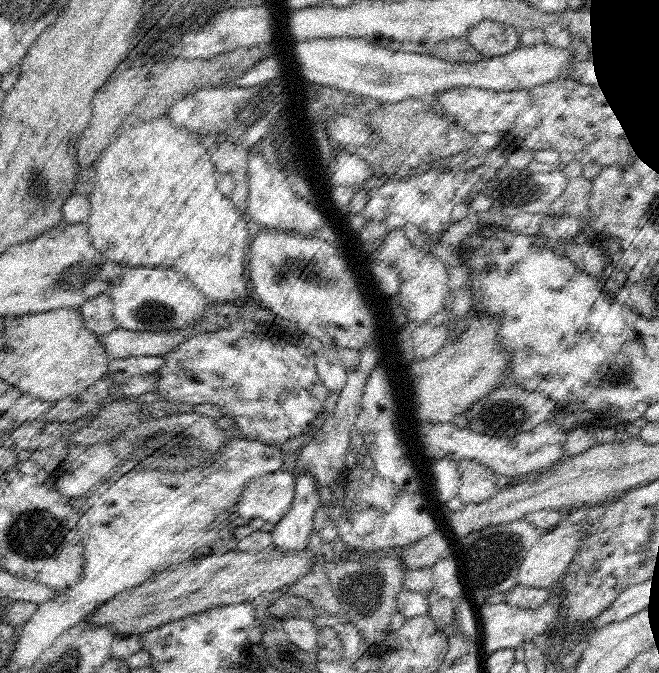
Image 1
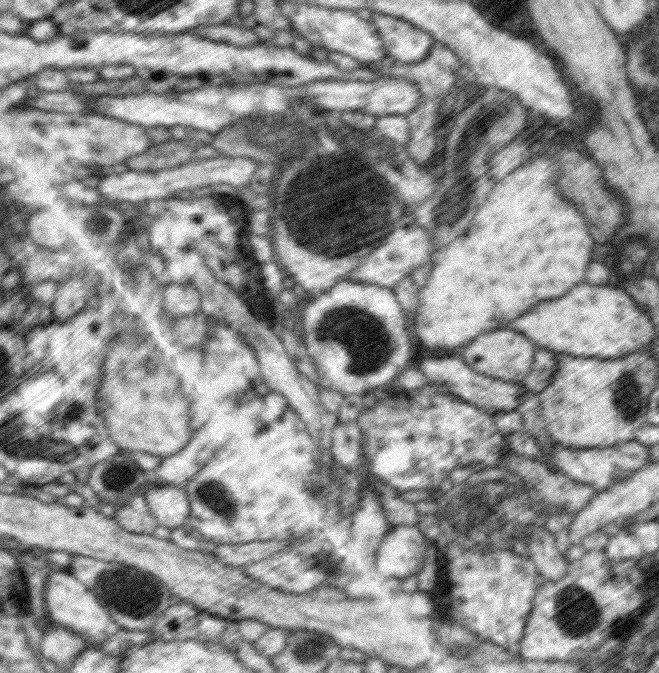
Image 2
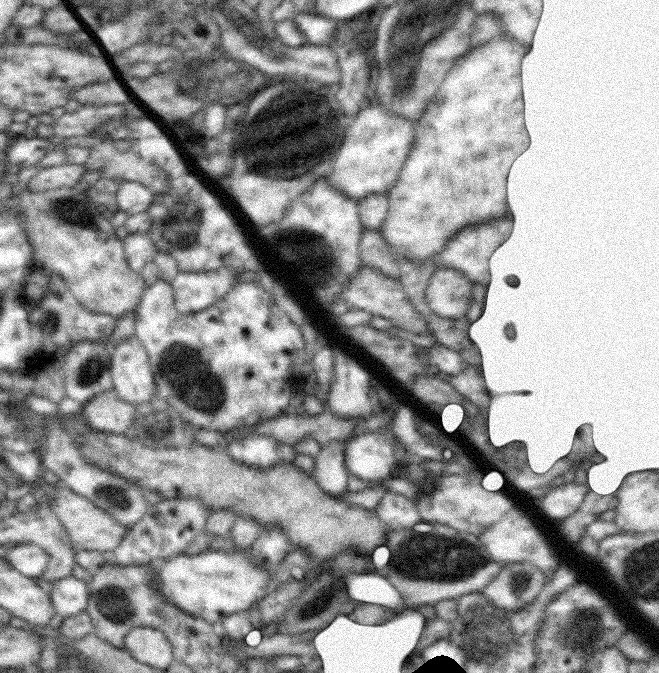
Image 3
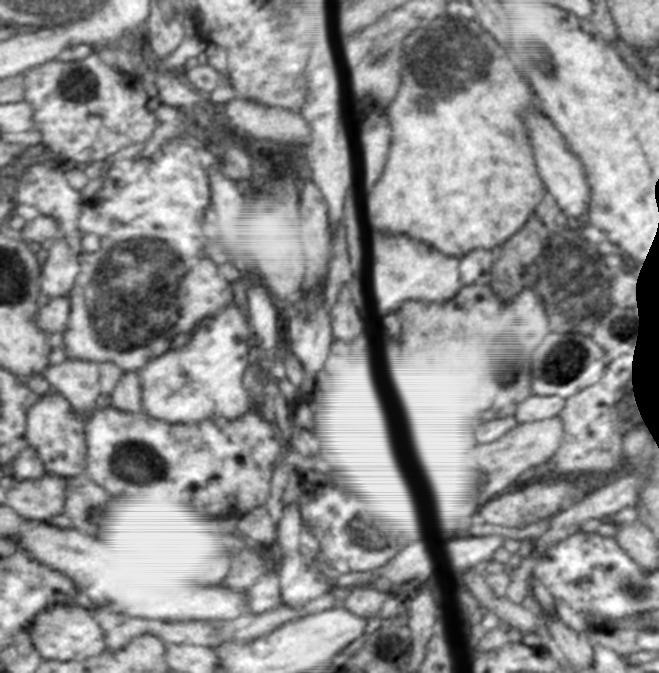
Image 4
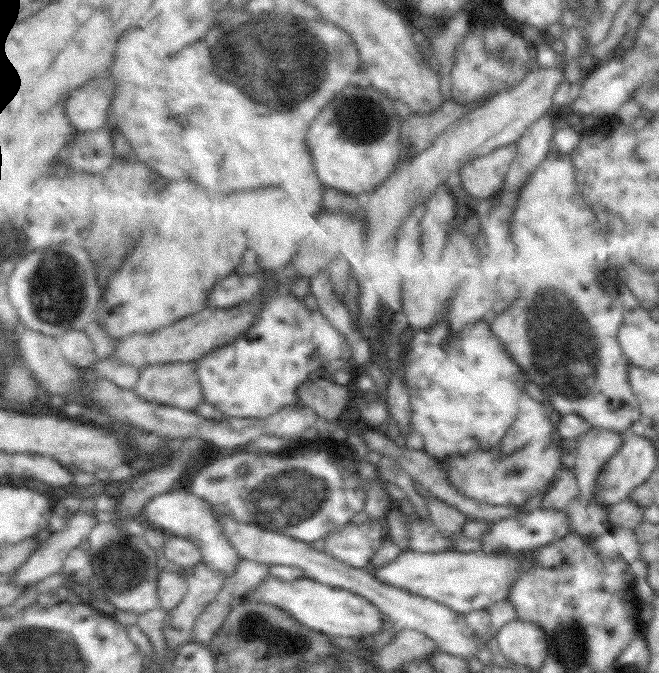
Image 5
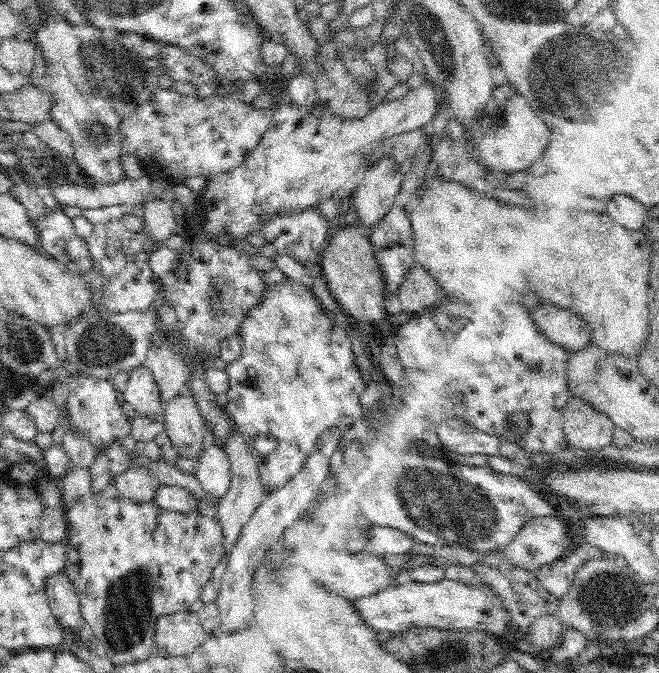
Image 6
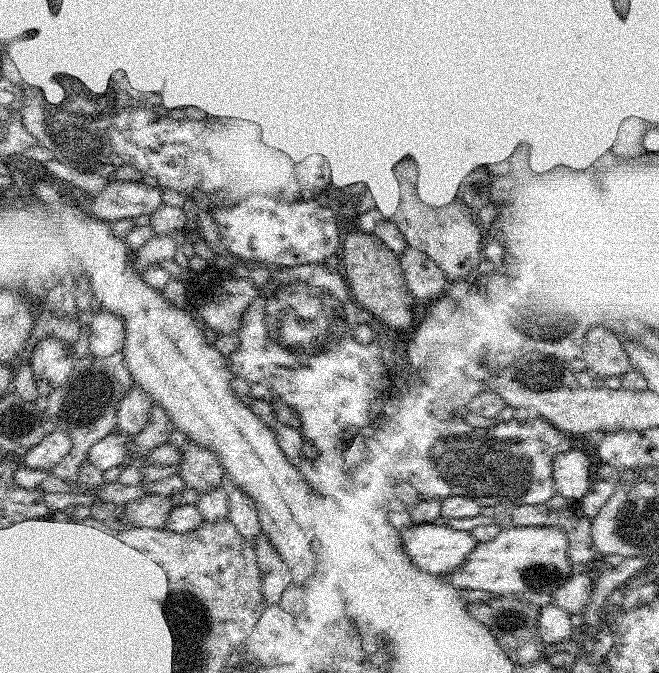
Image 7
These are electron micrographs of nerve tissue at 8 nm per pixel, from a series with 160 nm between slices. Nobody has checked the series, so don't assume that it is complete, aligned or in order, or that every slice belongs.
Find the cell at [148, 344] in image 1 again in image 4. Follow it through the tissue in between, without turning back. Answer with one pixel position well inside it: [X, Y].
[345, 321]

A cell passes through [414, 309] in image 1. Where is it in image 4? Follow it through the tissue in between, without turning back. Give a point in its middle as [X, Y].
[80, 381]

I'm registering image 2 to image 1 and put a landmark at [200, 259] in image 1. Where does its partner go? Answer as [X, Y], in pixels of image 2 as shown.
[449, 325]

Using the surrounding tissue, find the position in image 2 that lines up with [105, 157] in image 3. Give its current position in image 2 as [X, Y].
[127, 239]

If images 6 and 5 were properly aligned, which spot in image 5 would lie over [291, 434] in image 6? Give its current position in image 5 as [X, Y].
[448, 438]

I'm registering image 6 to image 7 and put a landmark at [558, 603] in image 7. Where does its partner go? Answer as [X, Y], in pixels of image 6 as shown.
[509, 660]

